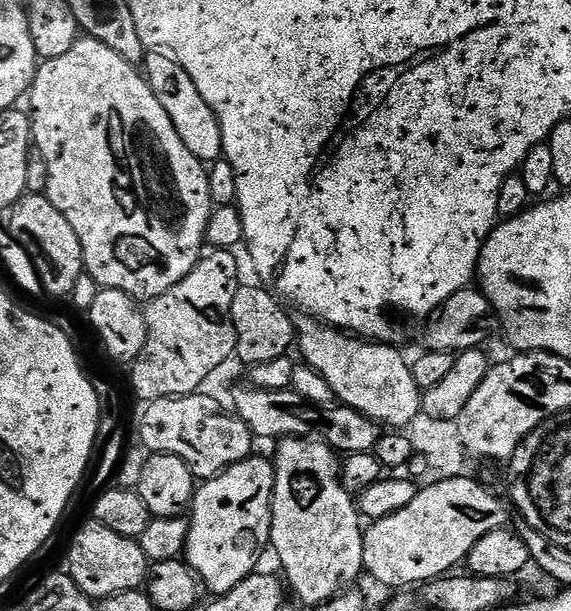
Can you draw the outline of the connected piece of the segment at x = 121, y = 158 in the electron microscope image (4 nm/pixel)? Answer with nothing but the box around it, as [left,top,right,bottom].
[30,38,213,302]

